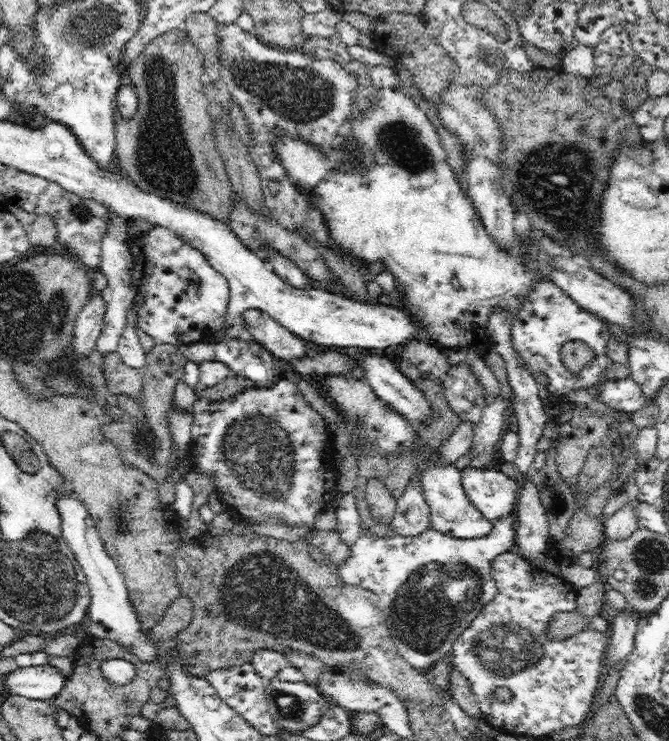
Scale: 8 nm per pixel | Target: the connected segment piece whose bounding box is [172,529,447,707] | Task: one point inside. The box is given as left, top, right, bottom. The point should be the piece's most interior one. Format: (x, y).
(264, 593)

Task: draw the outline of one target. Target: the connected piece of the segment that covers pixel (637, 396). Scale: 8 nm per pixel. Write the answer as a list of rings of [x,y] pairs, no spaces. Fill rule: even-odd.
[[[631,376],[604,382],[598,388],[598,398],[610,408],[627,413],[640,410],[648,401],[642,393],[642,387]]]

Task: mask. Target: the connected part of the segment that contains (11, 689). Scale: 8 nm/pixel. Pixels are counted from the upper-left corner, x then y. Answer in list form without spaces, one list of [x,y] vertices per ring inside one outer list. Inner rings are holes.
[[[50,663],[34,667],[18,667],[3,676],[4,696],[48,701],[56,698],[66,684],[66,677]]]

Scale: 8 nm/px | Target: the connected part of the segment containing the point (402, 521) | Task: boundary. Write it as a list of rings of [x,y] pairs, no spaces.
[[[420,474],[409,483],[409,486],[397,500],[391,525],[395,534],[400,536],[418,536],[429,526],[429,508],[421,491]]]

